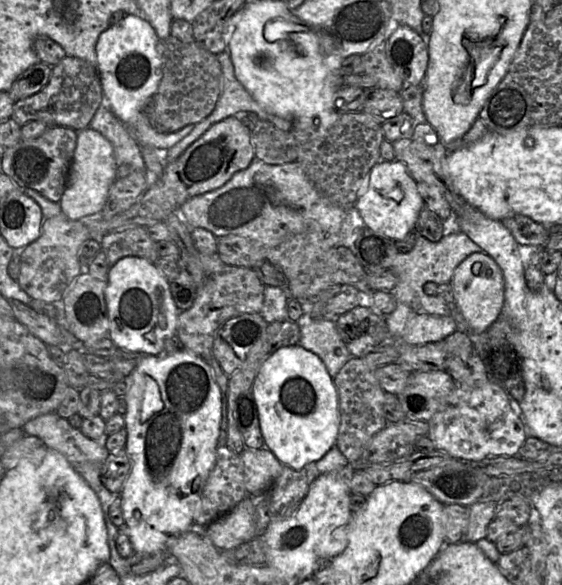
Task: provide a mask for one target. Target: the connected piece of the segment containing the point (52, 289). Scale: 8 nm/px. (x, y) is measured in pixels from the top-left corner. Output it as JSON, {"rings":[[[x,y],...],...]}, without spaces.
{"rings":[[[63,213],[45,218],[41,235],[25,247],[21,254],[18,285],[31,299],[60,304],[68,287],[83,272],[78,249],[89,238],[89,230],[80,220],[71,220]]]}

